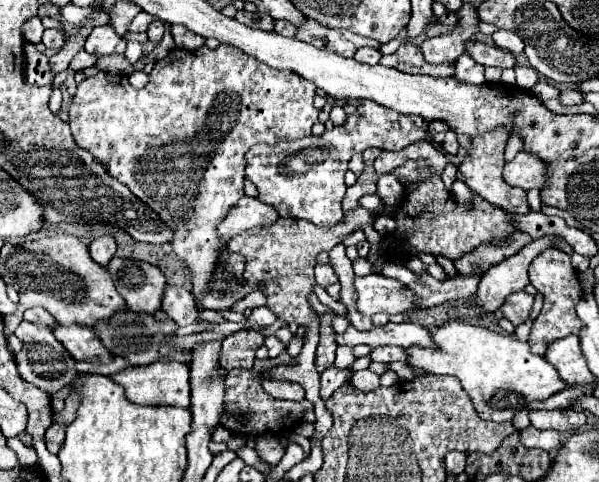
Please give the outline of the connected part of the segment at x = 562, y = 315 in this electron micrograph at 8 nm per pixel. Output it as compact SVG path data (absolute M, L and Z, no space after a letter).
M549 249L543 251L529 267L529 279L531 285L545 297L543 309L539 313L539 317L533 323L531 335L529 335L529 345L531 351L537 355L545 353L547 341L555 341L561 337L567 337L571 333L579 333L581 329L581 321L575 317L575 301L581 297L581 285L577 279L577 273L571 267L571 259L567 253L559 251L559 249Z

